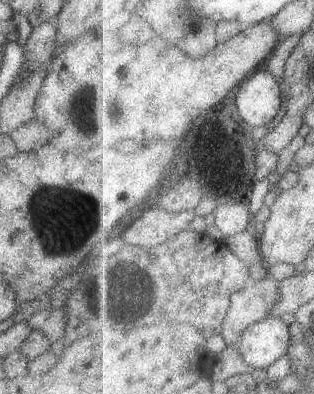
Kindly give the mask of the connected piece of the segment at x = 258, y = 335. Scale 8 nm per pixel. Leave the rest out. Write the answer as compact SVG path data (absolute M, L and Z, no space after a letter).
M269 316L267 320L251 325L243 335L238 350L252 370L268 371L290 354L293 338L292 328L283 316Z

